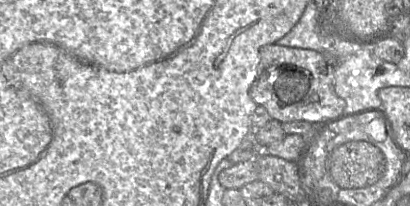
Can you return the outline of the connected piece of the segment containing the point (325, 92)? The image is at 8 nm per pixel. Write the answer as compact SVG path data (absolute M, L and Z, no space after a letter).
M277 43L264 45L259 52L257 76L249 93L257 105L262 105L267 109L271 118L281 123L305 120L313 124L326 124L346 115L344 113L346 102L336 94L333 86L335 60L329 60L315 50L286 47Z

